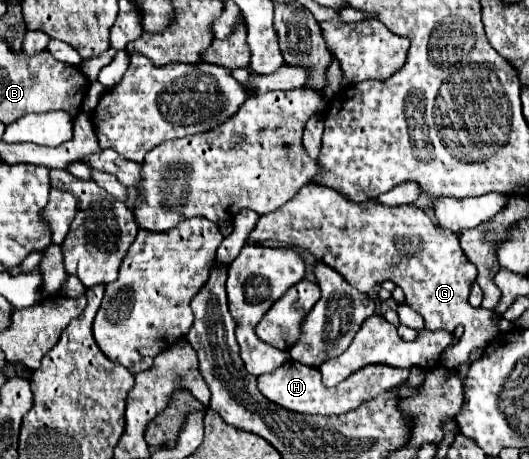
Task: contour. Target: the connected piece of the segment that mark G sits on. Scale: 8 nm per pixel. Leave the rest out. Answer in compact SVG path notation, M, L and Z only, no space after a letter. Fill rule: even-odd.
M308 184L292 200L280 206L280 210L260 216L256 228L248 236L250 244L258 240L280 240L286 244L298 244L302 248L308 248L320 262L340 272L346 278L346 282L354 286L358 292L370 292L376 284L384 280L392 280L404 290L406 304L424 318L426 330L442 328L454 332L454 328L462 324L466 328L468 352L472 348L484 348L496 334L499 334L500 320L492 310L472 308L468 304L470 284L474 282L474 266L464 256L456 234L434 226L434 222L414 204L402 204L396 208L376 204L372 200L362 204L350 204L334 188Z

